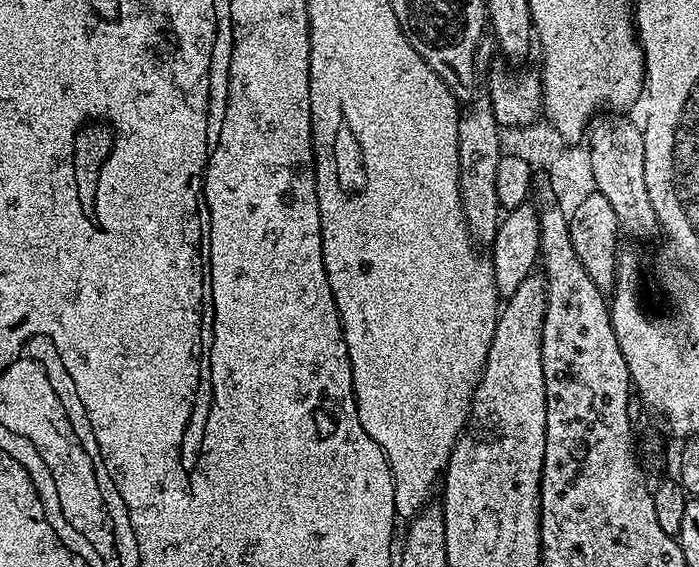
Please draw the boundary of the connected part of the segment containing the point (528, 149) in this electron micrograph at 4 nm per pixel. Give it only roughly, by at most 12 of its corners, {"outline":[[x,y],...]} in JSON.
{"outline":[[546,120],[501,129],[503,155],[548,166],[569,217],[596,190],[588,150]]}

